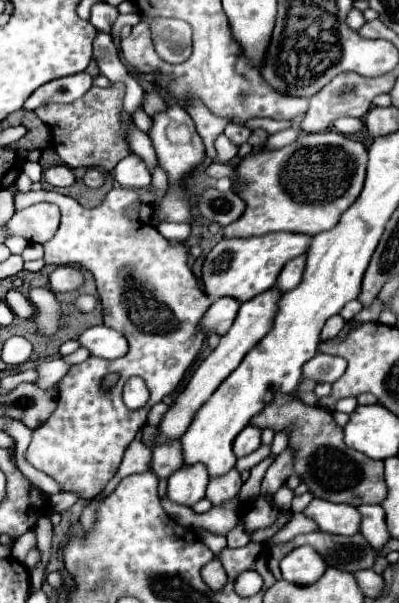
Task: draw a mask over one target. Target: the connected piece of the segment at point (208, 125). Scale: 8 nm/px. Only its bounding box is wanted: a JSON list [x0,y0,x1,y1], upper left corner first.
[184,98,228,162]

